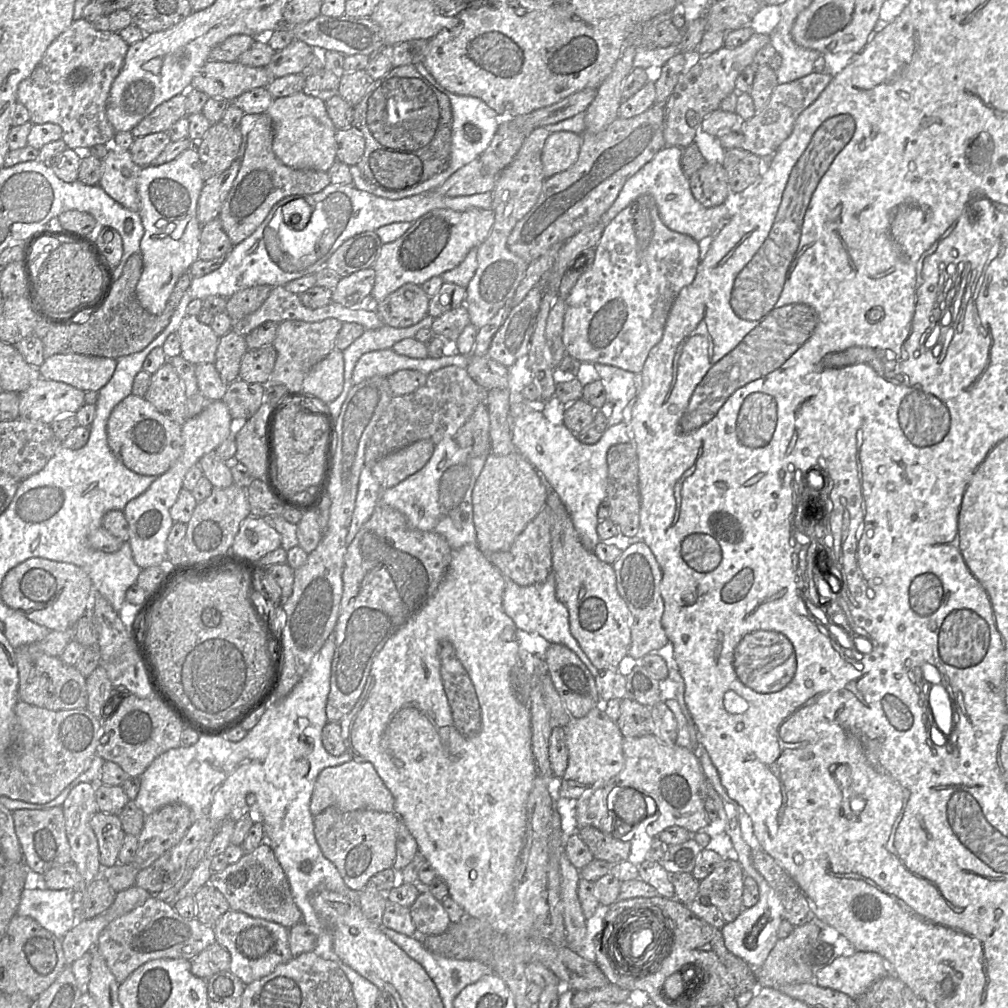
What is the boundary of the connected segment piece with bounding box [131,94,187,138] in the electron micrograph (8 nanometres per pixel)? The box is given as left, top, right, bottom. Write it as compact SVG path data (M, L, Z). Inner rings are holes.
M180 94L163 102L131 130L132 136L140 138L166 132L174 123L187 117L185 101L185 94Z

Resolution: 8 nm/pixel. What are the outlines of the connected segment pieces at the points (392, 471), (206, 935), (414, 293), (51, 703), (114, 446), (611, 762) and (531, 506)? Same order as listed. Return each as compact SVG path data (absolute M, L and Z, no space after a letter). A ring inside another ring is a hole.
M431 440L414 442L378 460L371 472L382 489L396 486L427 464L435 445Z
M150 897L142 905L109 923L99 935L97 947L120 984L148 961L161 958L192 960L214 943L217 942L213 928L196 918L182 917L173 904Z
M407 283L380 302L374 302L374 309L384 325L407 328L428 315L429 299L421 285Z
M34 644L18 648L16 661L19 676L19 701L51 711L86 708L88 702L86 677L75 666L63 663L58 656L40 652Z
M131 394L118 403L108 418L106 431L112 453L129 470L140 475L162 475L183 452L181 425L158 412L144 397Z
M602 704L591 709L587 715L582 718L572 717L569 723L564 727L564 731L568 749L568 765L563 777L553 778L553 791L556 798L577 800L586 791L594 791L603 786L621 771L624 766L624 756L622 751L624 736L622 735L617 722L612 721L605 714Z
M513 452L505 456L493 453L488 455L472 491L476 544L484 553L508 550L525 527L536 518L544 507L547 507L547 488L541 477L535 467L519 452Z

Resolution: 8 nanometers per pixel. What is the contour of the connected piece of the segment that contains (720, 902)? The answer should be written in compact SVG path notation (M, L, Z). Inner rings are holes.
M724 859L706 878L699 881L698 897L708 898L725 923L731 923L743 910L744 879L740 863Z

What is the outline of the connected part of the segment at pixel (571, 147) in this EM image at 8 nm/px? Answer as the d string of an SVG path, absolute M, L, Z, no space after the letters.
M568 131L551 133L545 140L541 157L545 177L570 168L578 159L581 144L579 134Z

